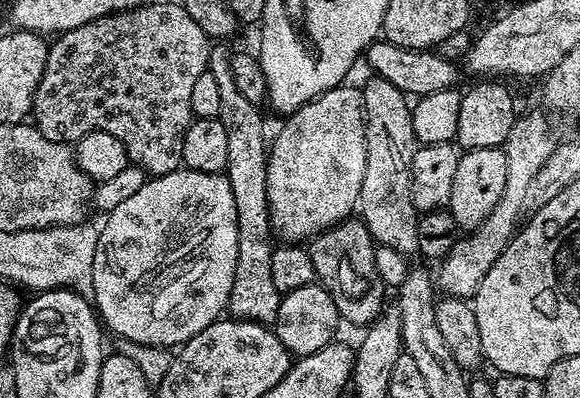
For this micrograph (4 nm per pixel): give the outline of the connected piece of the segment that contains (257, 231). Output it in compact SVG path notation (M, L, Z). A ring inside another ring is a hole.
M218 43L211 48L208 71L216 79L220 87L220 115L218 121L224 123L224 131L228 138L228 163L226 164L226 178L232 187L232 199L236 202L236 275L232 279L230 304L228 313L231 318L239 321L258 321L262 325L273 326L276 311L280 311L282 294L276 291L276 283L272 280L272 255L275 246L272 242L270 227L270 208L268 207L268 137L266 141L266 121L262 118L262 109L253 105L244 95L240 95L236 87L236 79L232 75L230 62L231 50L226 50L225 44Z

